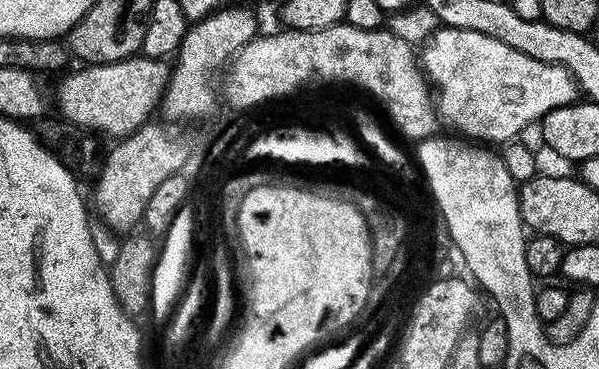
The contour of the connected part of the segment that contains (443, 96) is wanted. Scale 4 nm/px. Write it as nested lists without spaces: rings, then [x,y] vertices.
[[[437,27],[430,39],[423,45],[422,71],[434,89],[434,104],[438,109],[439,119],[446,125],[453,124],[465,137],[476,142],[500,140],[512,142],[528,123],[539,122],[550,110],[561,108],[577,99],[576,80],[561,66],[538,62],[486,34],[470,30]]]

